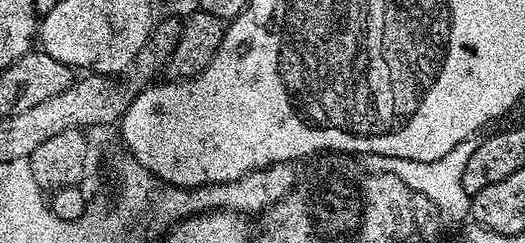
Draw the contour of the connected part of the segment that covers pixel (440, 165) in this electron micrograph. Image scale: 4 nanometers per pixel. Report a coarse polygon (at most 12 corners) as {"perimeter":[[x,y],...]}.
{"perimeter":[[478,137],[441,160],[365,154],[368,174],[392,174],[424,194],[444,219],[470,215],[462,173]]}

